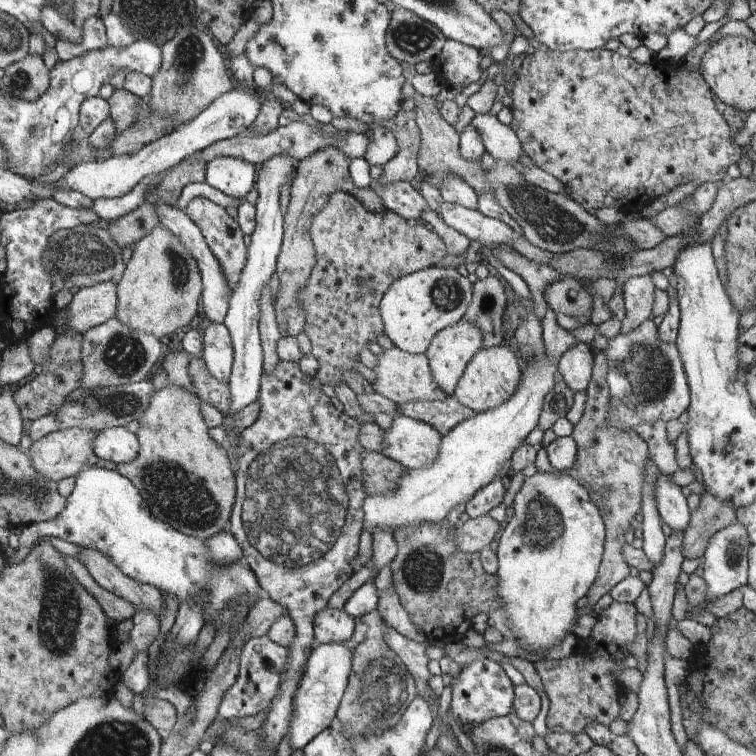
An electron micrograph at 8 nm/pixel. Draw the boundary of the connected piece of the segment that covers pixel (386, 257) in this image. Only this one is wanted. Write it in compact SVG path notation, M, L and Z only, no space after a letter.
M342 191L334 192L328 204L314 216L310 235L316 246L317 265L306 286L299 290L297 300L305 313L303 332L312 343L311 355L318 360L322 372L318 380L320 384L336 386L344 383L343 373L346 370L356 370L354 362L359 359L358 352L368 346L368 342L377 342L378 336L383 334L380 305L390 284L416 271L439 265L447 256L446 246L436 232L428 230L426 234L421 221L410 226L394 210L370 212L354 196Z

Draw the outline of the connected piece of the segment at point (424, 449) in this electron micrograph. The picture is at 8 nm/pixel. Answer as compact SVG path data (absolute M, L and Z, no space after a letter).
M398 415L390 424L390 428L384 430L381 453L402 464L406 469L418 469L436 460L441 449L441 438L441 434L429 423Z

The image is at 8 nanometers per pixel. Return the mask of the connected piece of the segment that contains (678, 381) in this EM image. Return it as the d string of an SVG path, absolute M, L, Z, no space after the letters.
M647 319L630 332L621 332L615 338L610 339L609 344L608 349L605 350L605 358L609 392L612 398L623 401L626 408L638 412L638 416L646 424L654 424L655 421L664 421L667 424L673 419L678 419L689 408L691 393L677 345L659 340L658 324L654 324L654 320Z

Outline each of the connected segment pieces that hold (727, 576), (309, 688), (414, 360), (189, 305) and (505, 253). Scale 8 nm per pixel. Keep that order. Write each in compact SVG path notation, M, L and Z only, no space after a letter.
M738 522L726 526L710 538L706 552L704 552L706 560L703 563L704 574L702 574L702 578L706 582L706 600L700 605L689 604L689 610L694 610L695 607L703 607L704 603L708 604L716 598L727 596L730 592L747 585L750 544L751 541L746 528L743 528L742 524Z
M350 639L346 642L320 643L311 651L306 673L301 677L301 686L297 688L298 694L293 699L293 716L287 732L293 750L303 750L320 732L328 729L332 720L338 716L352 675L353 653L350 643Z
M397 347L384 349L377 355L378 364L373 369L373 390L381 396L388 398L396 404L415 401L446 401L448 396L437 386L433 380L432 370L429 368L429 360L425 354L412 355L403 352Z
M160 223L136 243L124 276L117 285L116 317L139 332L152 332L153 336L168 338L194 319L203 292L196 258L180 237Z
M490 248L492 254L499 259L502 265L518 274L527 284L533 294L533 312L542 320L546 314L547 305L544 291L554 280L554 268L548 264L536 263L520 255L515 250L505 248Z

